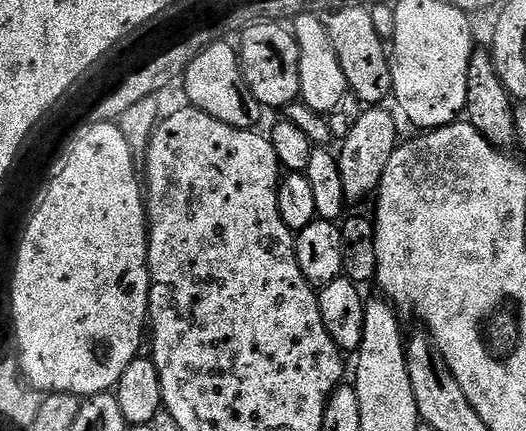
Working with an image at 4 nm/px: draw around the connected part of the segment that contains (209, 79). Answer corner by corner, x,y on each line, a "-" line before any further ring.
217,42
198,53
188,68
182,73
184,92
188,95
187,103
193,108
201,108
206,114
218,118
235,128
257,127
262,105
256,101
254,94
248,89
244,80
244,72
240,69
240,58
235,47

